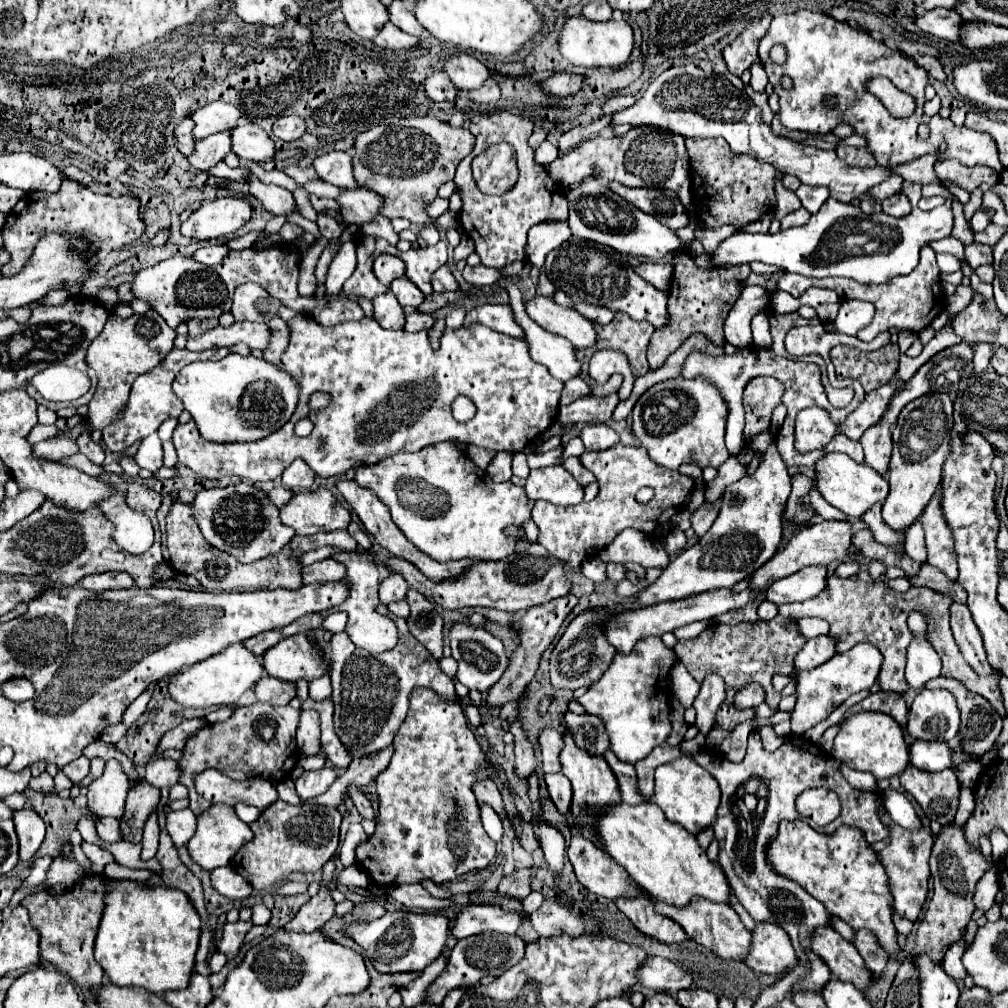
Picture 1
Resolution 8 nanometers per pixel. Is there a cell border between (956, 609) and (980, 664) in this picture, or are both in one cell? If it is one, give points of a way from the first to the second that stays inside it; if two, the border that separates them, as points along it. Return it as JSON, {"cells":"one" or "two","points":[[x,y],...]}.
{"cells":"one","points":[[959,636],[978,665]]}

